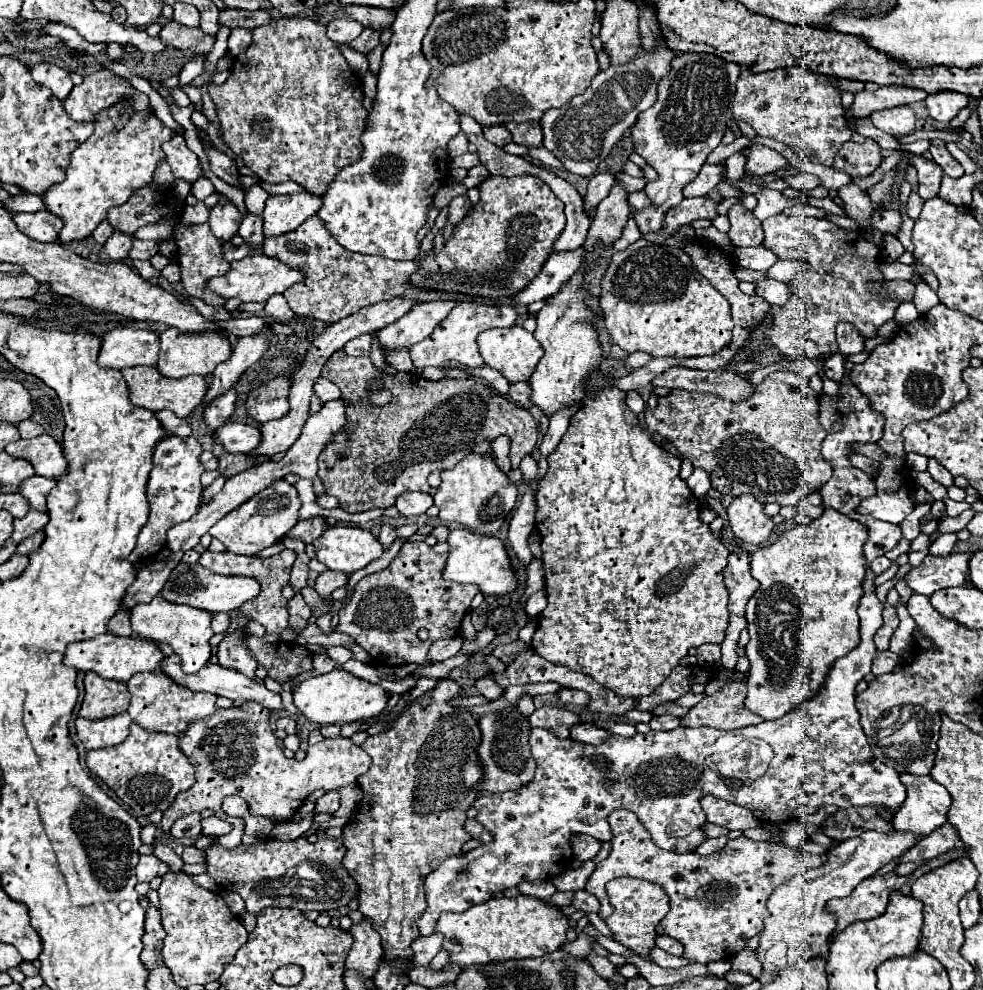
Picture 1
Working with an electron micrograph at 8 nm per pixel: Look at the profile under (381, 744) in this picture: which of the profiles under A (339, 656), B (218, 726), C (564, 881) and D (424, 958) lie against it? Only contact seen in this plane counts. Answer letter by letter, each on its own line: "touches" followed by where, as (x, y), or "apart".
A: apart
B: touches (369, 765)
C: apart
D: touches (411, 948)

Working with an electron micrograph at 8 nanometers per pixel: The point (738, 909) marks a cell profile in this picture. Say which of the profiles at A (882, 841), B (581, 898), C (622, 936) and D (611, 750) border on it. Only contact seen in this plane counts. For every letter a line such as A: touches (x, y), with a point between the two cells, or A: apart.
A: touches (782, 884)
B: touches (596, 897)
C: touches (642, 879)
D: touches (645, 828)

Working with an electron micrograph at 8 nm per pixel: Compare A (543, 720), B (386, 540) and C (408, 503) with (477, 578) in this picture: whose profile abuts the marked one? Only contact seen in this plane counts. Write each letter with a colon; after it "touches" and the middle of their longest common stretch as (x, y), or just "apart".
A: apart
B: apart
C: apart

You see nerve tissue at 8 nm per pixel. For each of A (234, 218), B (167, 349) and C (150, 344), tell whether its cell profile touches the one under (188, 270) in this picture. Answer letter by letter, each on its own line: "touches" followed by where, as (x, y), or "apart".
A: touches (213, 234)
B: apart
C: apart

